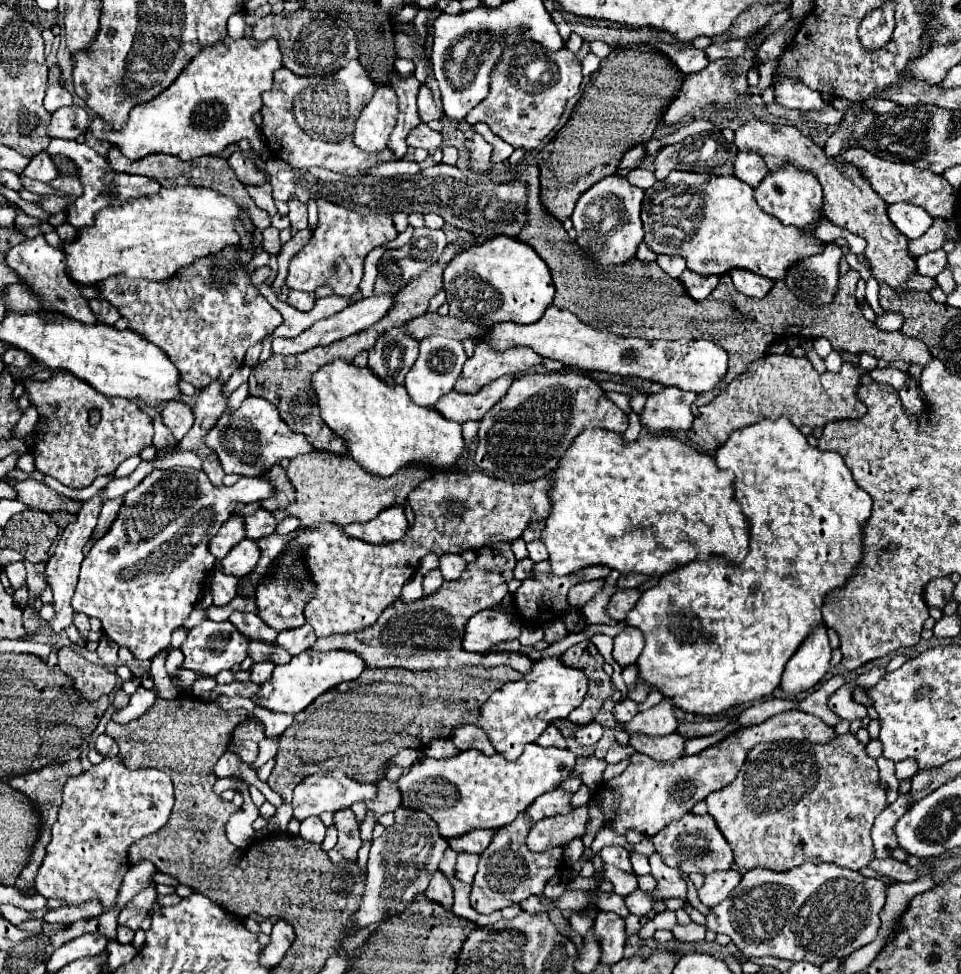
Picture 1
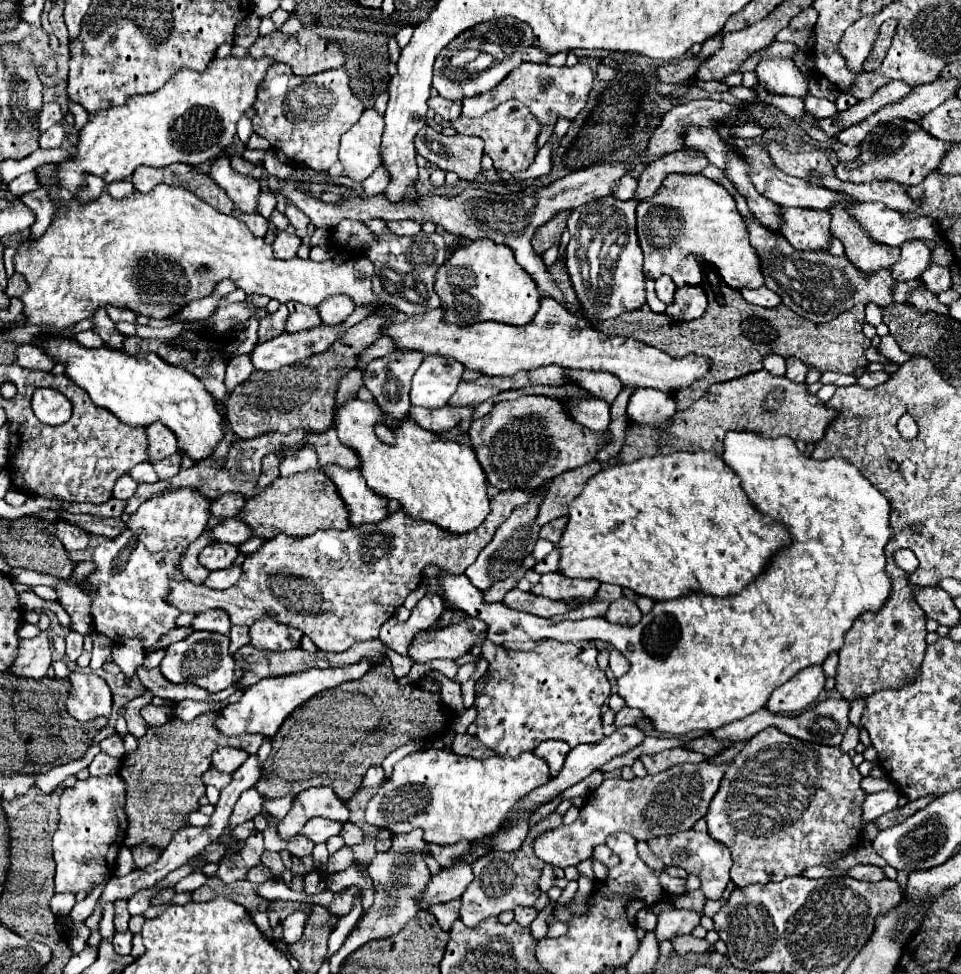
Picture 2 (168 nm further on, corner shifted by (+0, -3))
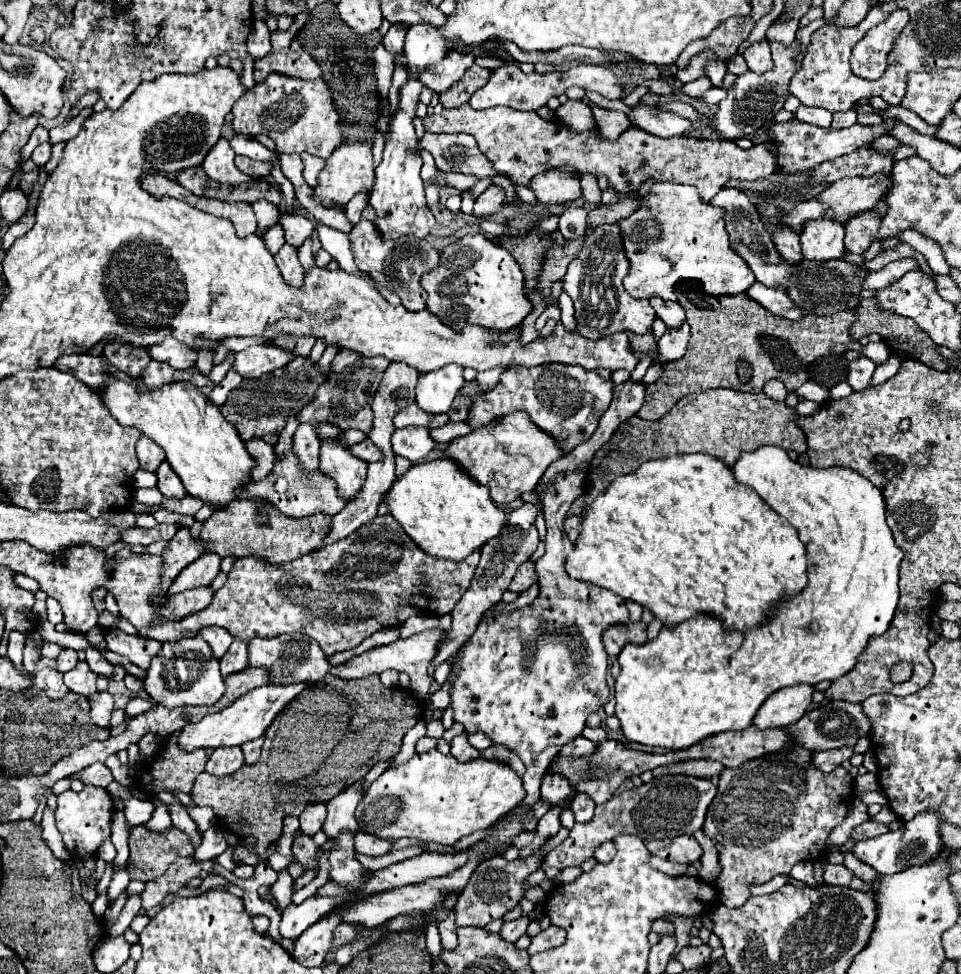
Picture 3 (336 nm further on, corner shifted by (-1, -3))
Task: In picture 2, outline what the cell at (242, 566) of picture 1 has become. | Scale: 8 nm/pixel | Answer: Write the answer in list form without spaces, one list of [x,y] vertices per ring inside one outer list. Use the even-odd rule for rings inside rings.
[[[227,567],[227,569],[221,569],[221,571],[209,573],[209,577],[205,579],[203,585],[209,587],[209,589],[219,589],[219,591],[223,591],[223,589],[233,587],[233,585],[237,583],[239,575],[241,575],[241,567]]]

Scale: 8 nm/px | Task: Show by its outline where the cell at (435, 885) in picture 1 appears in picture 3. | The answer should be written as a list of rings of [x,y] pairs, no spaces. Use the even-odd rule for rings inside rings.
[[[448,911],[446,917],[442,921],[438,921],[438,929],[440,929],[440,937],[442,937],[442,947],[444,949],[454,949],[458,945],[458,939],[456,939],[456,915],[454,915],[454,911]]]

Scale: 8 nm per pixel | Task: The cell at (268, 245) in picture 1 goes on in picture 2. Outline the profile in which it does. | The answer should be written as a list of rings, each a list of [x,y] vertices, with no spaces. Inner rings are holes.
[[[277,233],[275,241],[273,241],[273,253],[279,259],[291,259],[297,255],[297,249],[301,245],[301,239],[297,235],[289,235],[289,233]]]

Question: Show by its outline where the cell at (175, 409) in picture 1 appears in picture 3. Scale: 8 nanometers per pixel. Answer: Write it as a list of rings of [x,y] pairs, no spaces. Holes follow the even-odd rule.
[[[144,435],[138,439],[136,455],[140,459],[140,469],[146,469],[146,471],[156,471],[160,467],[160,463],[166,461],[164,449],[160,449],[160,445],[156,445],[152,439],[148,439]]]

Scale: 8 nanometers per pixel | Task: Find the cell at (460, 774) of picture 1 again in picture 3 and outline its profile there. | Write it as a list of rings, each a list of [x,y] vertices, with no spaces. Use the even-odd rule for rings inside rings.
[[[432,749],[414,755],[408,763],[388,767],[358,803],[360,831],[382,839],[414,837],[440,845],[454,845],[460,837],[488,829],[502,815],[524,801],[522,777],[506,763],[494,759],[458,761]]]

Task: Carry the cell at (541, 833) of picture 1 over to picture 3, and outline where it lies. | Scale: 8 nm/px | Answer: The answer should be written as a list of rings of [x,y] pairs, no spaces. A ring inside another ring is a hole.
[[[662,775],[654,777],[650,783],[640,787],[632,787],[624,793],[612,795],[606,803],[596,807],[596,815],[586,823],[576,823],[570,835],[554,847],[546,857],[544,863],[548,867],[566,869],[566,867],[580,867],[594,855],[594,849],[614,837],[628,833],[638,835],[640,839],[666,839],[666,837],[680,837],[686,833],[694,833],[702,829],[706,811],[716,797],[716,785],[712,779],[704,777],[690,777],[690,775]]]

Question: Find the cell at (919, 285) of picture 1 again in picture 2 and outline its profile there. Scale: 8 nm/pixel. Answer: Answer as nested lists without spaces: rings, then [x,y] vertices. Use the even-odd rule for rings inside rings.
[[[745,219],[745,225],[751,247],[755,247],[761,263],[765,287],[775,291],[793,313],[813,323],[827,323],[857,303],[893,303],[891,287],[895,279],[891,277],[891,271],[879,269],[863,273],[861,269],[855,269],[847,257],[835,257],[829,251],[797,251],[783,235],[775,235],[751,219]]]

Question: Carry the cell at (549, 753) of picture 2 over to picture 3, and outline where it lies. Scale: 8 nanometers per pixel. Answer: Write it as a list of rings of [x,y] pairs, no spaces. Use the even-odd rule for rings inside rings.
[[[548,769],[542,777],[542,799],[546,799],[550,805],[564,805],[564,799],[570,795],[570,783],[562,773],[554,773]]]

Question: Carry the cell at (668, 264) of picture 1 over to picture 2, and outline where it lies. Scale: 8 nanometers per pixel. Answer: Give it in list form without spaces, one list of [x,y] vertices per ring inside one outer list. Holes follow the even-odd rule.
[[[667,275],[659,277],[659,279],[655,281],[655,293],[657,293],[657,297],[659,297],[665,305],[671,305],[673,295],[675,295],[675,283],[671,281],[671,277],[667,277]]]

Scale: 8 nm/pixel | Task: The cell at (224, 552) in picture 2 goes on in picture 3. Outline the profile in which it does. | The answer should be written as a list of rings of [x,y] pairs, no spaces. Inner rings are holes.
[[[204,553],[204,555],[200,555],[184,571],[180,571],[180,575],[170,585],[170,595],[182,593],[184,589],[210,585],[216,579],[216,575],[220,573],[220,563],[222,563],[222,557],[218,553]]]

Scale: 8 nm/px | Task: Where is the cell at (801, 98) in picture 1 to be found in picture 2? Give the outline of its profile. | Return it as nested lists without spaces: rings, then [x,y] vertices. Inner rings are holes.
[[[761,57],[755,67],[757,77],[781,95],[805,99],[809,95],[809,81],[801,75],[793,61],[781,57]]]

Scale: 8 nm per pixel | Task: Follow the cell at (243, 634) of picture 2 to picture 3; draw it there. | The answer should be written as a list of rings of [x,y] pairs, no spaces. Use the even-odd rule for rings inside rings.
[[[234,639],[230,649],[226,651],[226,655],[220,661],[220,671],[224,675],[230,675],[230,673],[244,669],[246,665],[248,665],[248,643],[242,639]]]

